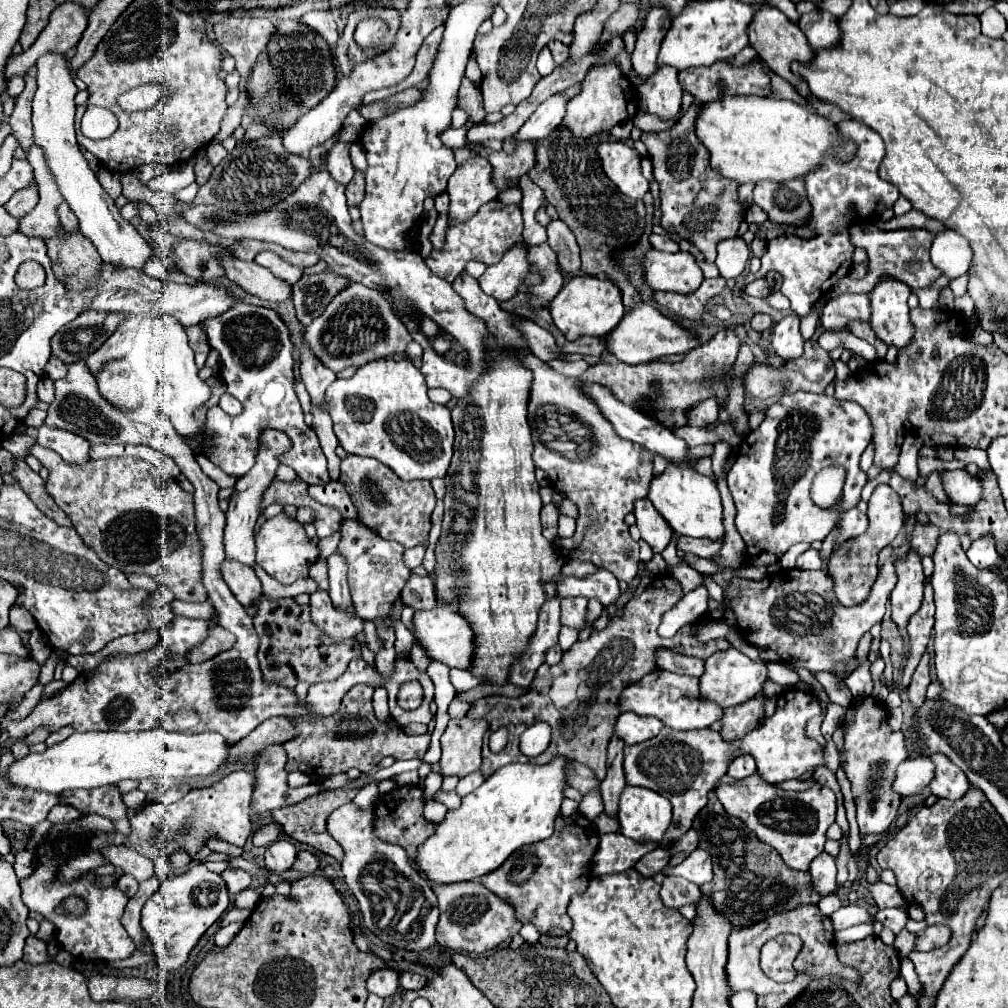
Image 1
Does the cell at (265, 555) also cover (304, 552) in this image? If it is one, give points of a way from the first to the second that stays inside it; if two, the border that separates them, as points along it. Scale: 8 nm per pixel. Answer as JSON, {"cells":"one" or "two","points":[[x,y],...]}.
{"cells":"one","points":[[284,552]]}

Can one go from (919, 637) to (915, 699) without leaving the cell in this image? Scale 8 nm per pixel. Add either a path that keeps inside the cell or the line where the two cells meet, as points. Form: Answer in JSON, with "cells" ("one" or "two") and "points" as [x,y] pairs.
{"cells":"two","points":[[908,685],[916,667],[920,664],[922,655],[927,650]]}

